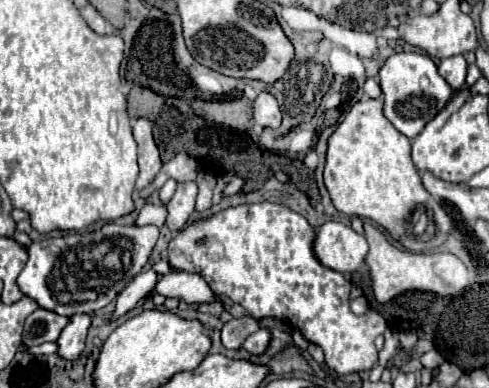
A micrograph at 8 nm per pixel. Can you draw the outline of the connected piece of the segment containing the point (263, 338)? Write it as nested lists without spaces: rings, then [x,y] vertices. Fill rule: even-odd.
[[[257,330],[253,332],[251,336],[247,336],[247,340],[243,342],[243,348],[249,352],[249,354],[263,354],[265,348],[269,344],[269,332],[267,330]]]

